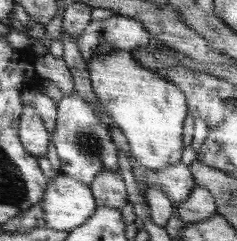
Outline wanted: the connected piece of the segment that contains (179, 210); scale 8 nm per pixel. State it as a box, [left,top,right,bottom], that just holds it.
[173,186,217,224]

